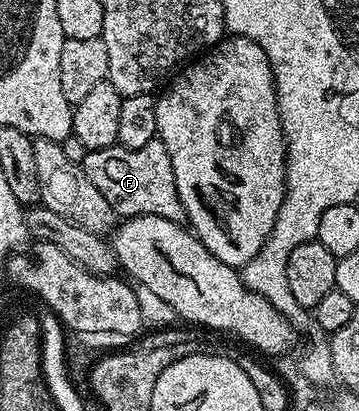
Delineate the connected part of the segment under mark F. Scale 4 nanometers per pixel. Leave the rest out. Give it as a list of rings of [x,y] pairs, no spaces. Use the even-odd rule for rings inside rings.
[[[160,140],[148,142],[143,144],[143,148],[134,150],[118,145],[108,146],[102,150],[91,150],[79,165],[85,171],[87,180],[91,180],[91,184],[95,184],[99,192],[103,192],[103,200],[107,200],[114,215],[126,219],[137,218],[140,214],[150,214],[163,216],[172,222],[184,223],[186,221],[185,209],[179,200],[179,192],[175,188],[175,172],[171,172],[171,156],[167,156],[167,148]]]

